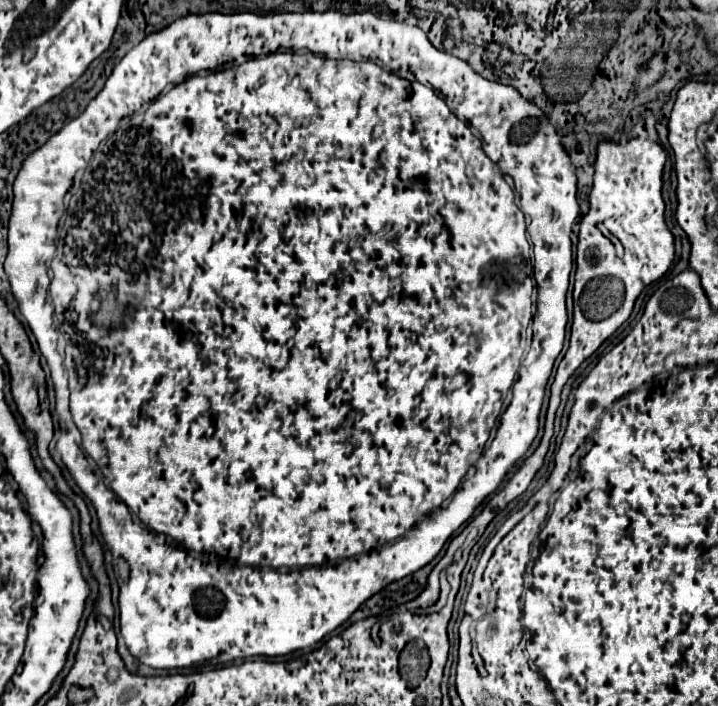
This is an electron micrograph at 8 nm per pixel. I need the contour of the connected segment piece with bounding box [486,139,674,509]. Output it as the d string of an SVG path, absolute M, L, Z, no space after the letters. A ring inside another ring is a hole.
M632 139L624 145L602 141L598 145L598 157L594 163L594 187L590 193L590 211L582 219L578 233L580 241L574 275L574 321L570 333L570 347L562 363L558 365L558 373L550 389L544 437L534 455L530 455L516 469L514 477L506 483L506 487L492 497L494 505L486 505L486 509L502 509L528 489L530 481L544 463L550 439L554 435L554 415L560 405L562 387L566 385L568 377L630 317L640 291L648 283L660 279L670 269L674 257L674 237L664 223L664 201L660 193L664 161L666 153L662 145L650 139ZM598 227L610 227L610 237L606 237Z

